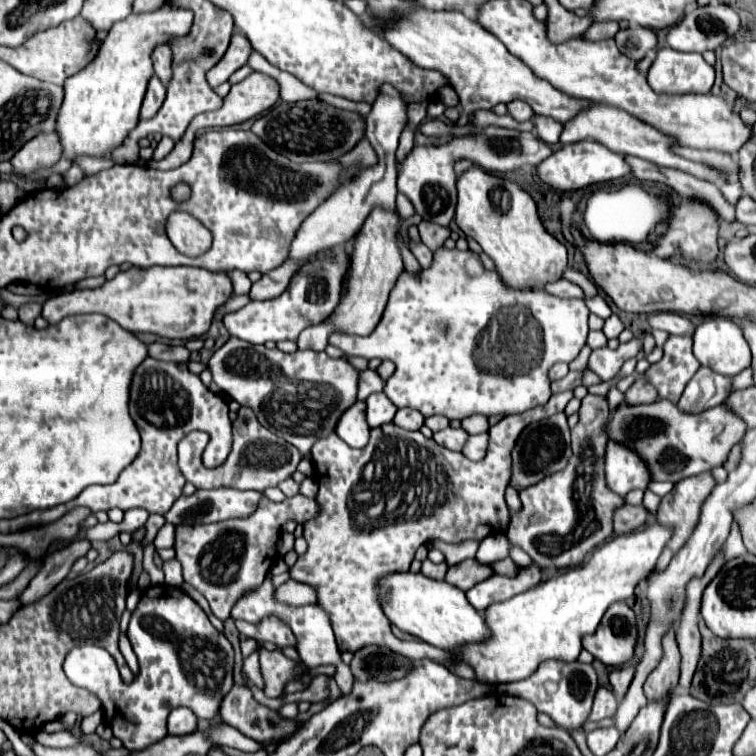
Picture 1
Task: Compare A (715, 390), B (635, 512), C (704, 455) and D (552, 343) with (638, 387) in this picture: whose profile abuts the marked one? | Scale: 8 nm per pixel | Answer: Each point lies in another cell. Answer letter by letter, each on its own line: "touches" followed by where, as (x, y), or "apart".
A: apart
B: apart
C: touches (639, 404)
D: apart

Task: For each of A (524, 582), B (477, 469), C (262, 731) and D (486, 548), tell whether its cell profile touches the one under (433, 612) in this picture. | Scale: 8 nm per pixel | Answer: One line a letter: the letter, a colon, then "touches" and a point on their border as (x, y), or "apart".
A: touches (471, 605)
B: touches (379, 594)
C: apart
D: apart

